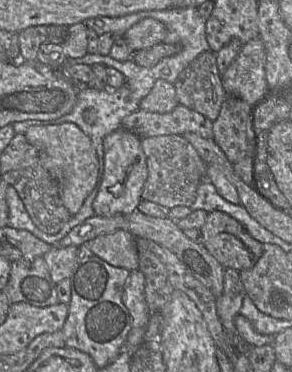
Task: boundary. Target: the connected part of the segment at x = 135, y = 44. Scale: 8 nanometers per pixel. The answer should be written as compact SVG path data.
M144 18L129 28L122 38L134 54L163 43L166 34L166 27L162 22L153 18Z

